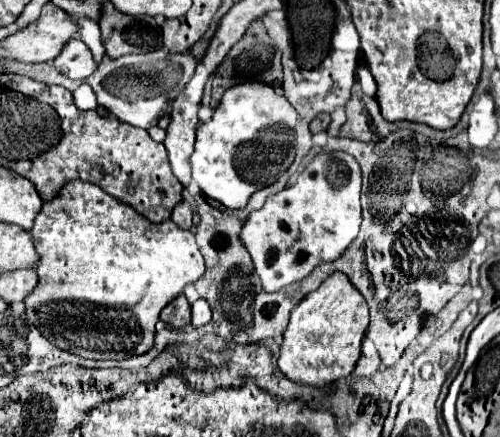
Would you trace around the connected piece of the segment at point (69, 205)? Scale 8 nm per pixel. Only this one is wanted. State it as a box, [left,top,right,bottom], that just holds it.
[24,179,204,359]

